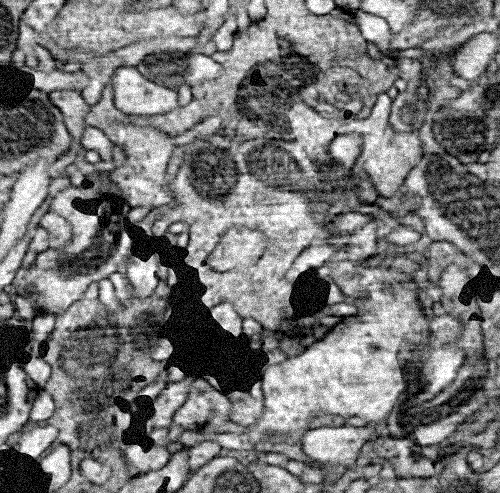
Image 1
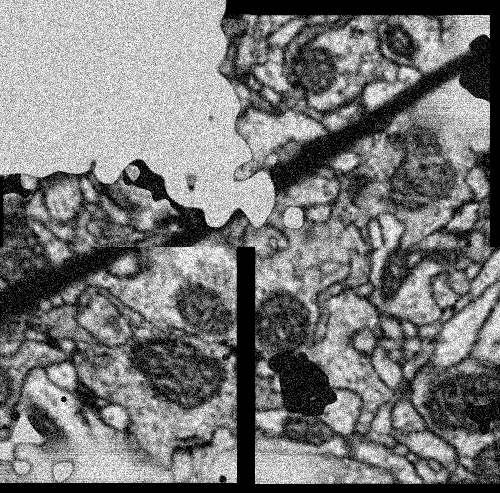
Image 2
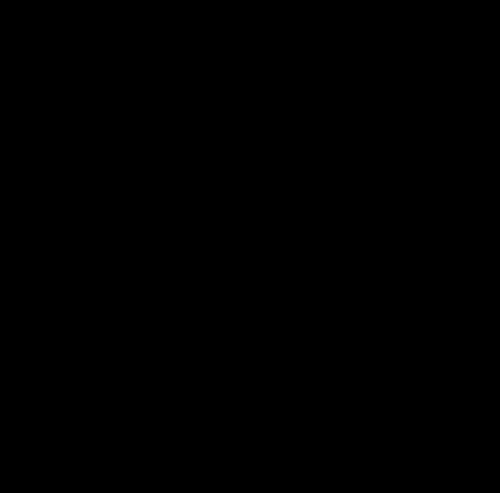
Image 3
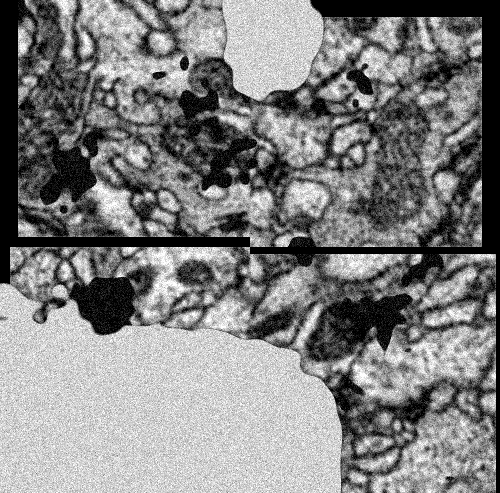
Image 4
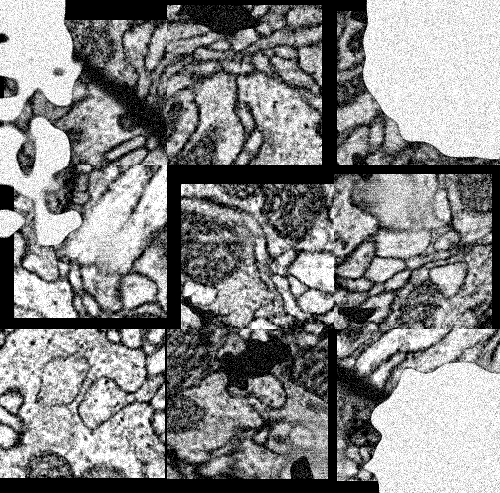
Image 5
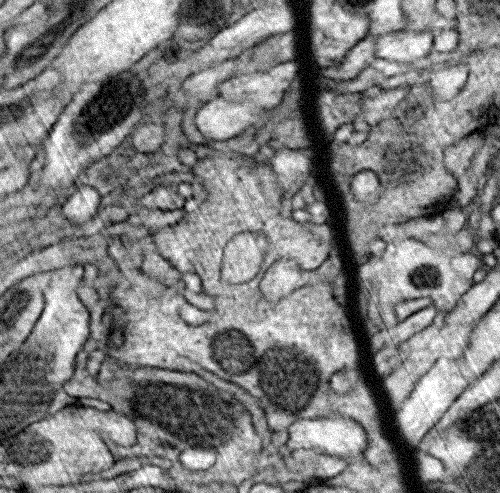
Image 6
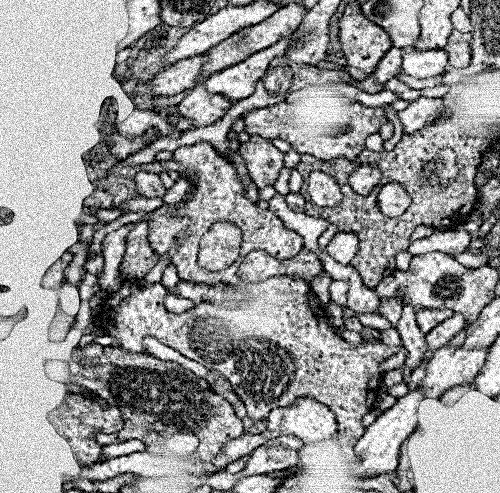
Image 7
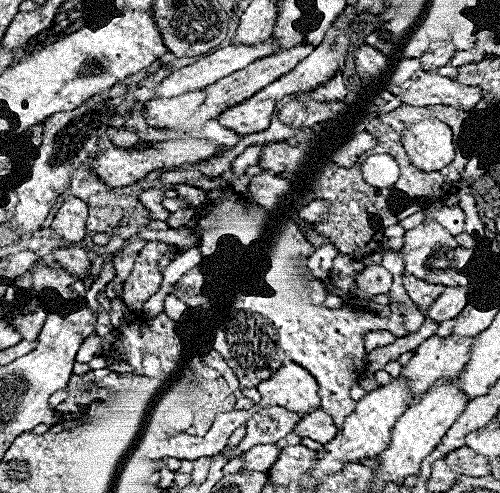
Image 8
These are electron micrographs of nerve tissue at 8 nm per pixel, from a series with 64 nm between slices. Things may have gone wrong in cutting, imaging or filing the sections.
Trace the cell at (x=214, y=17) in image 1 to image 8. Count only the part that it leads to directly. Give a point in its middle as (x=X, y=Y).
(x=261, y=459)

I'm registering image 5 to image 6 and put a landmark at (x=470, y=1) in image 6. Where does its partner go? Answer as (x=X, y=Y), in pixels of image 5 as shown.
(x=465, y=202)

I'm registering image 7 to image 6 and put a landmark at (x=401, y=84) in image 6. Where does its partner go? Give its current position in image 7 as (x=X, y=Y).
(x=421, y=97)

